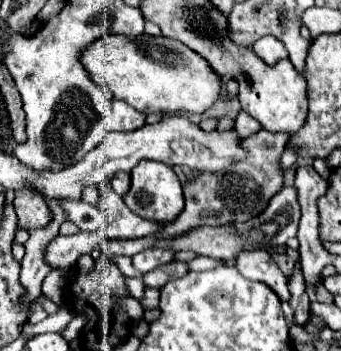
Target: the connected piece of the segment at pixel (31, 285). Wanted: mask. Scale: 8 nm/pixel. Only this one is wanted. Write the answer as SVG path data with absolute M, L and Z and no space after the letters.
M50 199L48 205L52 209L50 225L44 229L30 231L30 239L24 243L26 255L22 259L22 271L20 271L20 285L26 291L24 297L20 299L20 303L24 303L24 305L36 301L42 293L40 285L50 271L50 267L44 263L44 247L58 235L58 227L66 221L66 213L58 205L58 199Z

